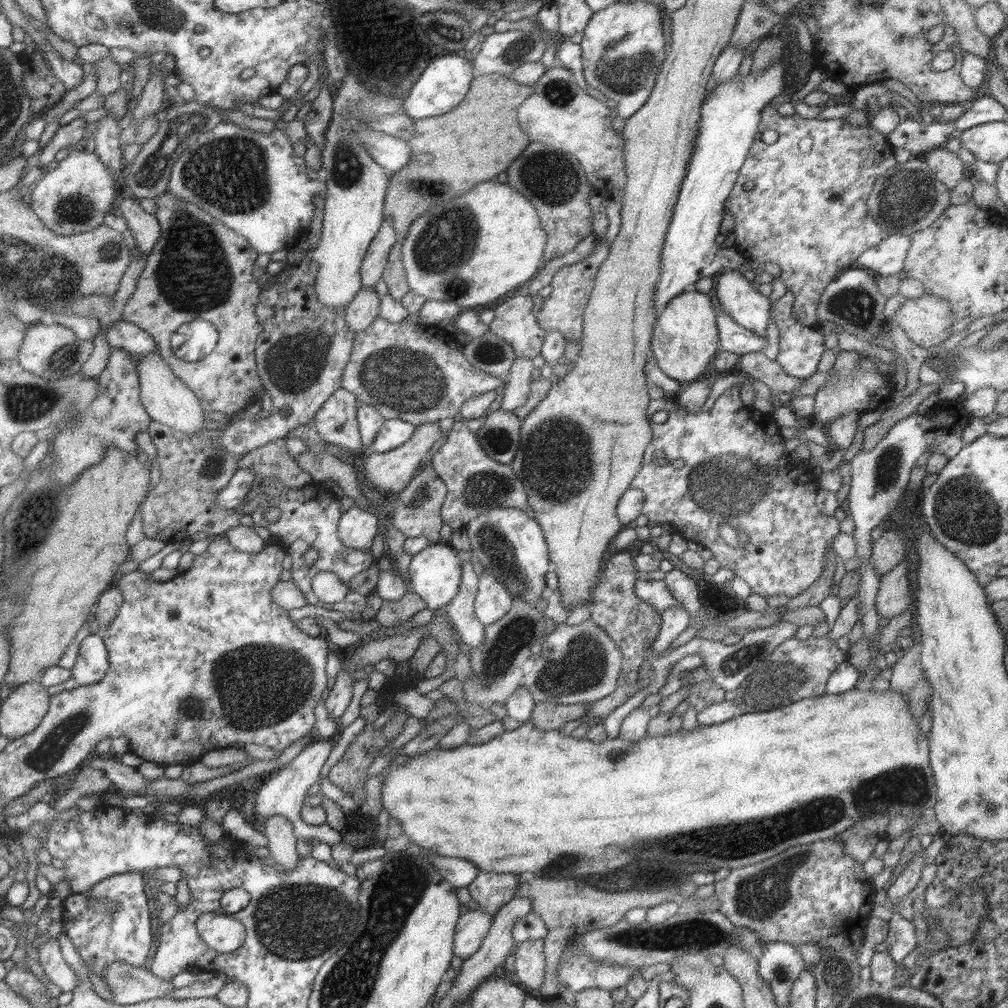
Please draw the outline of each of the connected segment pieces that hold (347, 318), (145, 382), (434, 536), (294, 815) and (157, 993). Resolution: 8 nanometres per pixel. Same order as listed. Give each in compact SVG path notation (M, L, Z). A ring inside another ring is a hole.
M360 287L344 308L344 321L355 334L378 317L379 305L380 297L374 288Z
M159 353L143 355L136 363L136 371L139 403L145 408L150 421L159 422L171 430L189 436L204 431L205 413L198 398L173 374L172 368L159 356Z
M427 465L416 472L399 494L392 496L394 499L384 510L390 513L393 528L404 534L406 538L422 536L429 542L429 545L437 544L437 541L440 540L439 529L443 522L440 508L445 496L446 487L443 485L443 481L437 477L433 467Z
M319 735L310 736L309 741L301 749L289 763L284 766L280 766L273 774L266 777L266 780L260 783L259 791L255 795L255 818L257 821L264 821L263 818L268 816L279 815L284 816L289 823L292 824L293 834L295 838L306 838L317 840L323 844L332 845L341 842L340 832L329 828L327 824L322 824L321 827L311 826L305 824L300 817L300 808L305 804L305 798L307 794L307 788L311 784L315 784L320 779L320 768L325 764L329 752L334 747L335 742L330 742Z
M119 961L107 965L101 978L112 993L112 1001L120 1005L161 998L175 989L171 981L157 978L144 967L131 967Z

